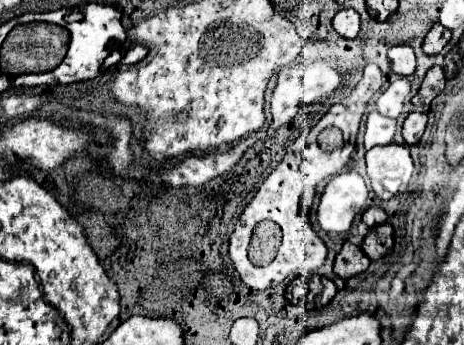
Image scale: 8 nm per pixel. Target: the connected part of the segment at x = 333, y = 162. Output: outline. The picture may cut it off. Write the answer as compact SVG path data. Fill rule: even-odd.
M368 63L364 67L364 77L354 87L354 91L346 99L342 99L340 103L332 105L330 111L322 117L324 119L324 129L326 127L338 127L342 131L342 135L344 135L344 147L338 149L338 151L332 151L332 153L326 153L326 151L322 151L318 147L316 137L322 131L322 119L320 119L314 129L310 129L308 133L302 133L286 149L284 159L268 175L268 179L262 183L262 187L254 195L254 199L246 205L244 213L238 219L238 227L234 229L234 233L230 237L230 259L232 259L232 265L234 265L236 273L240 275L242 281L246 281L246 285L250 289L270 289L270 287L278 285L282 279L286 279L290 273L312 275L324 263L324 259L326 259L326 245L316 235L316 231L312 229L310 219L308 219L308 209L312 205L318 181L336 175L348 163L348 159L350 159L350 155L352 155L352 151L356 147L354 143L356 143L356 133L358 133L358 125L360 125L360 119L362 119L362 113L366 111L368 101L378 93L380 87L382 87L382 73L380 73L378 65ZM342 111L360 111L360 113L342 113ZM264 219L270 219L270 221L278 223L282 227L284 239L282 239L278 257L270 265L266 265L266 267L254 267L248 261L246 247L248 247L252 229L260 221L264 221Z

